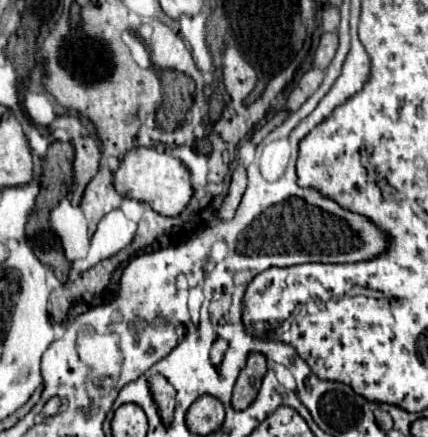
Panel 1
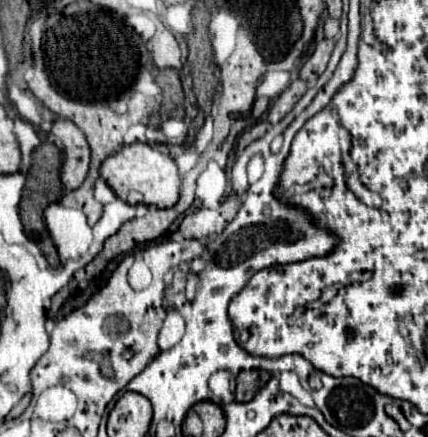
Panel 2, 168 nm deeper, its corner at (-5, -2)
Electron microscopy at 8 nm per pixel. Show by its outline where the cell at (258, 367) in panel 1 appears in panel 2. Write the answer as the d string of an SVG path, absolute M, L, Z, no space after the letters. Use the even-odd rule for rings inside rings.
M241 371L237 375L237 389L235 389L235 401L251 401L255 393L263 387L267 381L267 373L263 371Z

